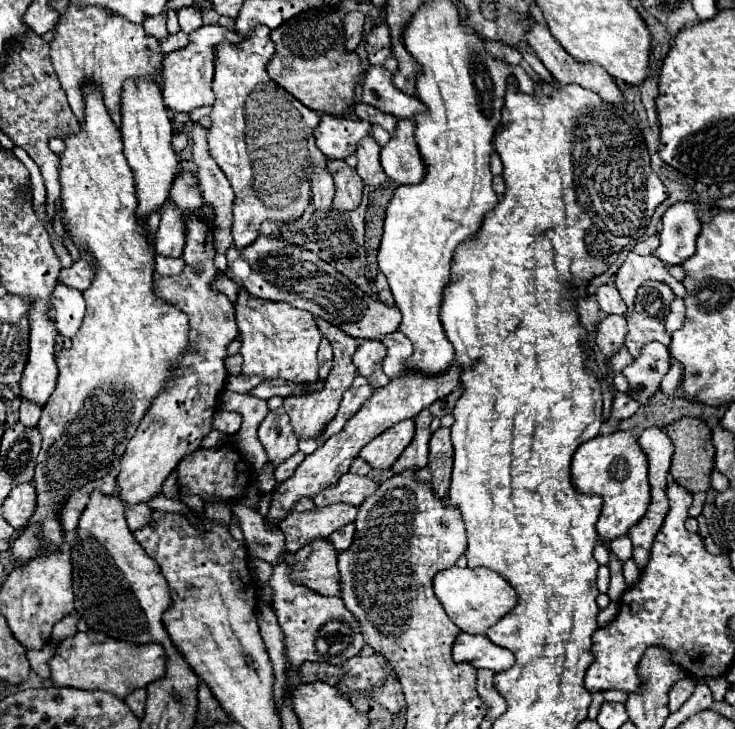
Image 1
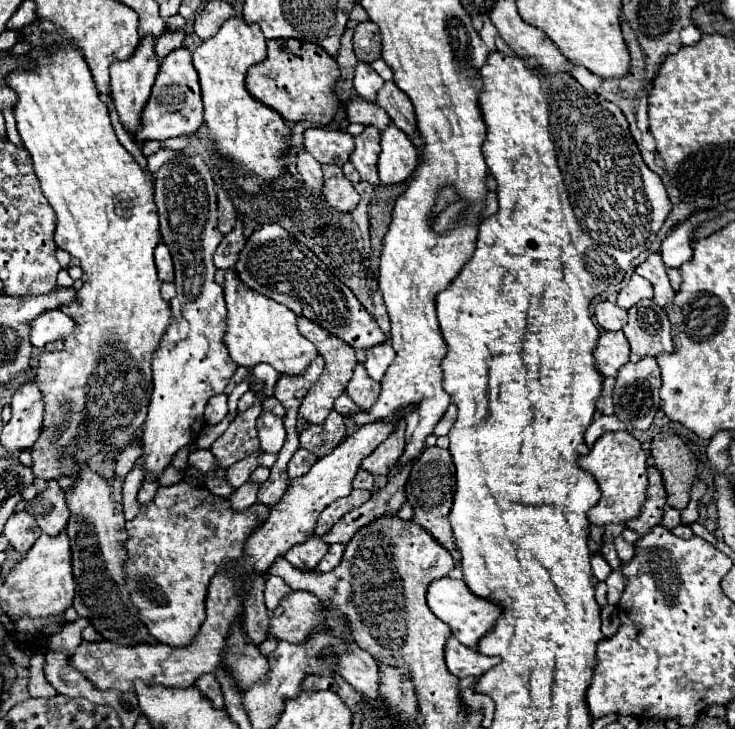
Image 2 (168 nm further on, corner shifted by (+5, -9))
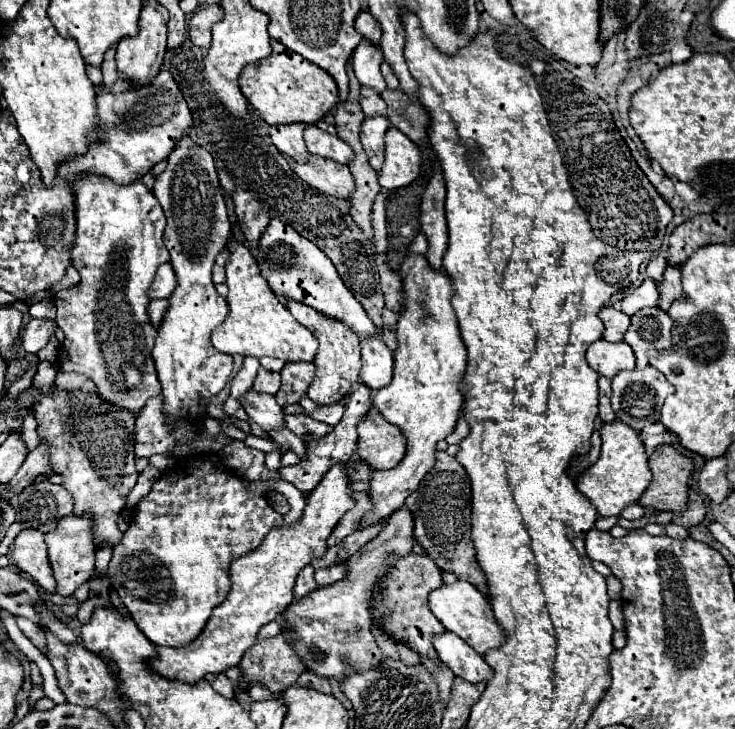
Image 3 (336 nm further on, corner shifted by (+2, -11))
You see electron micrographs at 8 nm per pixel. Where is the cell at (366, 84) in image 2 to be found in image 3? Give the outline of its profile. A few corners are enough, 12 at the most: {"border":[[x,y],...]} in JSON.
{"border":[[360,41],[354,51],[356,77],[378,93],[386,89],[378,47]]}

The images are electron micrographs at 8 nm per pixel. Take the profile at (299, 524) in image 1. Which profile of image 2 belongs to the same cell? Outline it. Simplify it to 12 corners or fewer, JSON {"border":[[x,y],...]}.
{"border":[[313,535],[289,549],[295,569],[315,569],[329,545]]}

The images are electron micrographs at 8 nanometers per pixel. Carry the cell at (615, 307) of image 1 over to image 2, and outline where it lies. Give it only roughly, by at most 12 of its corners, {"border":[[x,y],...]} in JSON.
{"border":[[611,301],[595,307],[595,319],[605,331],[619,331],[627,311]]}

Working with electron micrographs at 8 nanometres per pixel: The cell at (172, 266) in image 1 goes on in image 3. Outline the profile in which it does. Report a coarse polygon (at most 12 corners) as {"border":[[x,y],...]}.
{"border":[[168,299],[150,303],[150,321],[158,327],[166,315]]}

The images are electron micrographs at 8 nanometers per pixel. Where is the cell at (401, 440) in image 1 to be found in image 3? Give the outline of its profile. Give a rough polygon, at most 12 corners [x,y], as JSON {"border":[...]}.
{"border":[[372,411],[358,425],[358,455],[374,471],[392,469],[406,437]]}

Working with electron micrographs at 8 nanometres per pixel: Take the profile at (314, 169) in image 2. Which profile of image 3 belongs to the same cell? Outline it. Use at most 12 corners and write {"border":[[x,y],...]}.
{"border":[[304,123],[270,127],[272,143],[298,163],[308,163]]}

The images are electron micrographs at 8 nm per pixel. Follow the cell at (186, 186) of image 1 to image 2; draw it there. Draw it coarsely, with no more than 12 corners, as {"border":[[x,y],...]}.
{"border":[[199,155],[155,173],[175,263],[141,437],[155,481],[237,365],[213,279],[217,193]]}

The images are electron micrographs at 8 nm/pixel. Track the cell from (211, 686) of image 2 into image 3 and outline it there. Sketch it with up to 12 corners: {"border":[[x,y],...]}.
{"border":[[224,673],[204,677],[222,697],[234,697],[232,683]]}

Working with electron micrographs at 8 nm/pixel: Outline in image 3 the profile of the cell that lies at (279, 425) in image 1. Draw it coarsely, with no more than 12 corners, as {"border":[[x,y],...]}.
{"border":[[248,391],[240,403],[264,431],[284,427],[274,395]]}

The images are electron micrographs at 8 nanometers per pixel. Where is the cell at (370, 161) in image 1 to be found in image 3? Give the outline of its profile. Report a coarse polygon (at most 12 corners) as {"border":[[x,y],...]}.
{"border":[[384,115],[362,121],[360,141],[374,171],[384,163]]}

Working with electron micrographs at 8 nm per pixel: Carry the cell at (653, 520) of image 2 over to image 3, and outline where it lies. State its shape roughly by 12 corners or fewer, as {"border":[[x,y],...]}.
{"border":[[640,503],[622,511],[624,519],[640,519],[650,515]]}

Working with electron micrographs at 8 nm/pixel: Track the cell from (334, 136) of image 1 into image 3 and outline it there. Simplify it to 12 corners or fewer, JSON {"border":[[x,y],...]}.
{"border":[[306,125],[312,155],[350,163],[354,151],[336,135]]}

